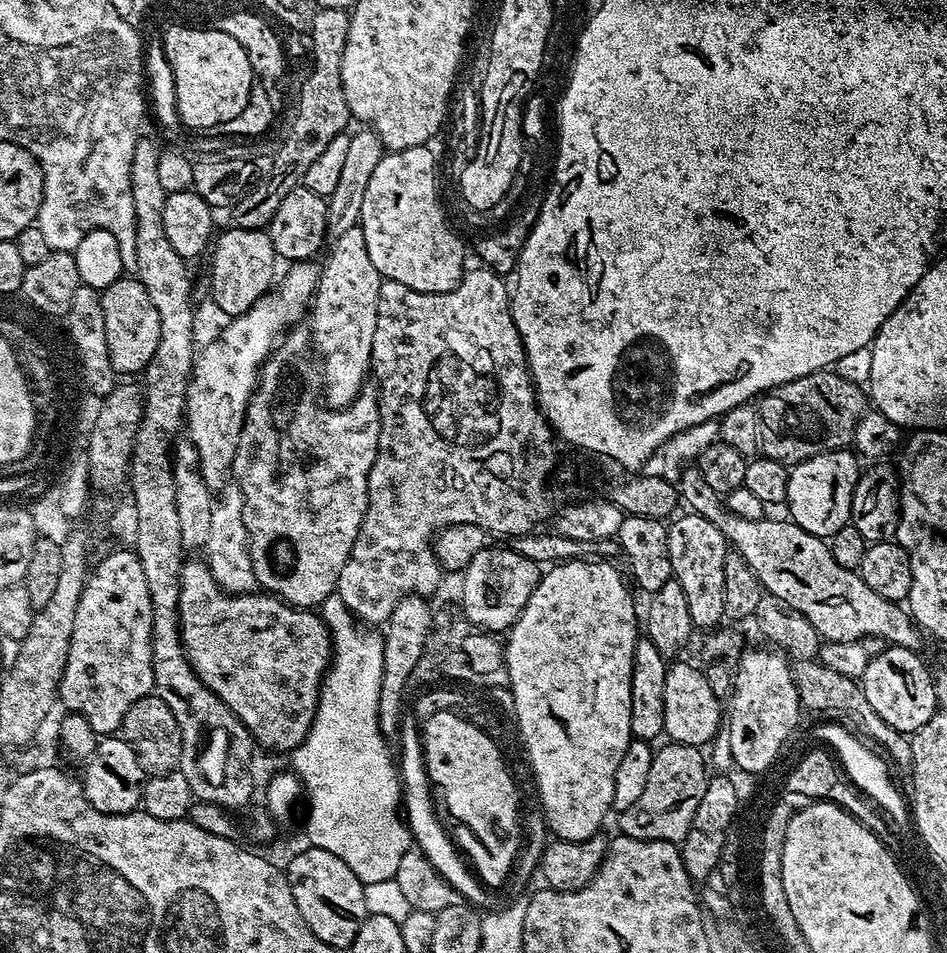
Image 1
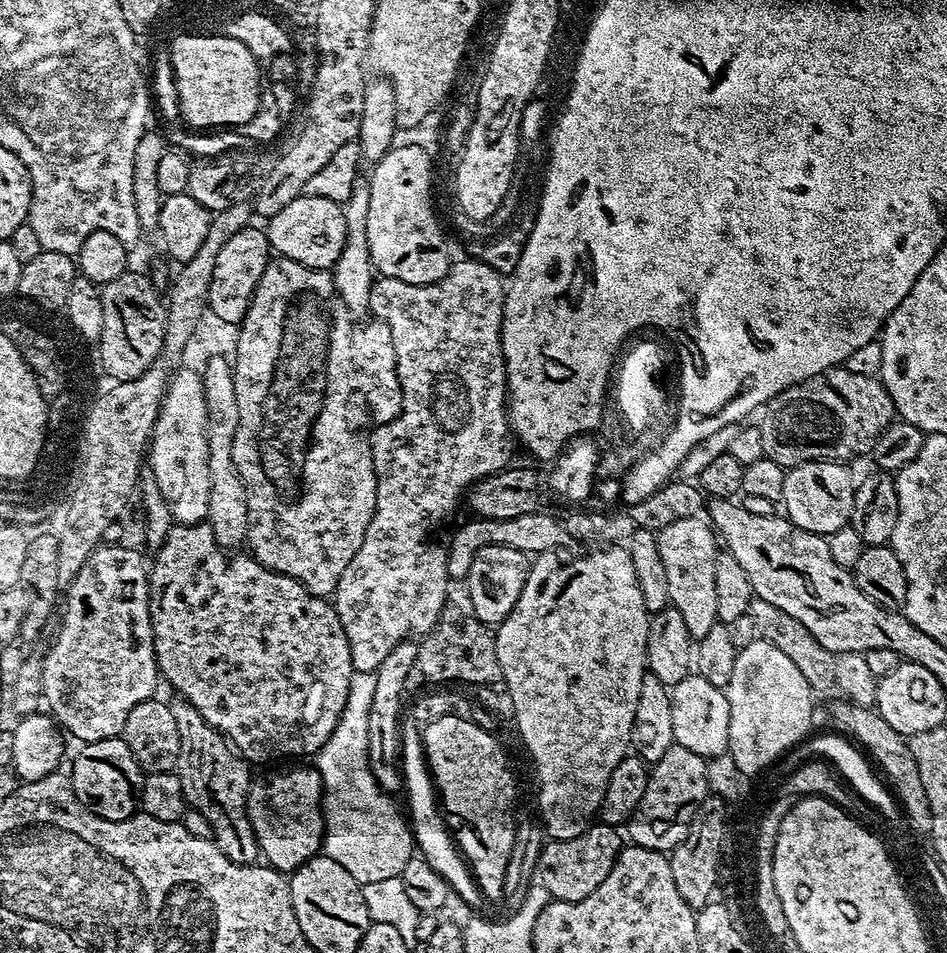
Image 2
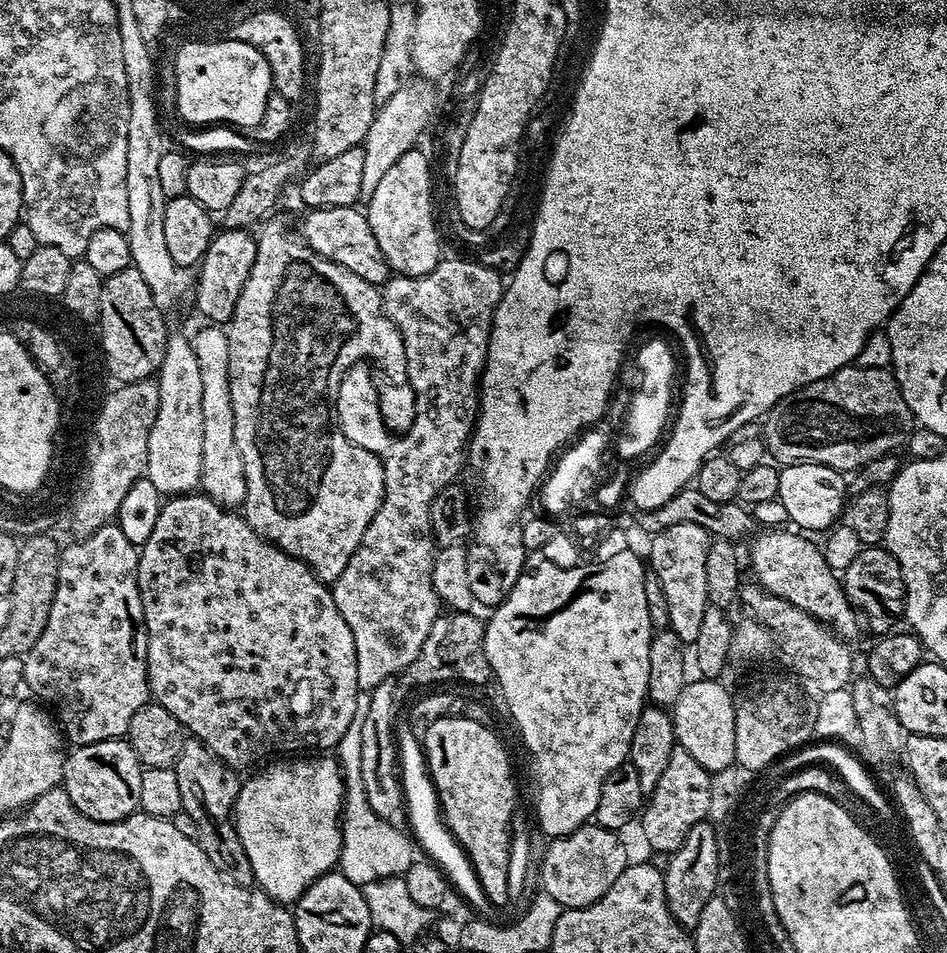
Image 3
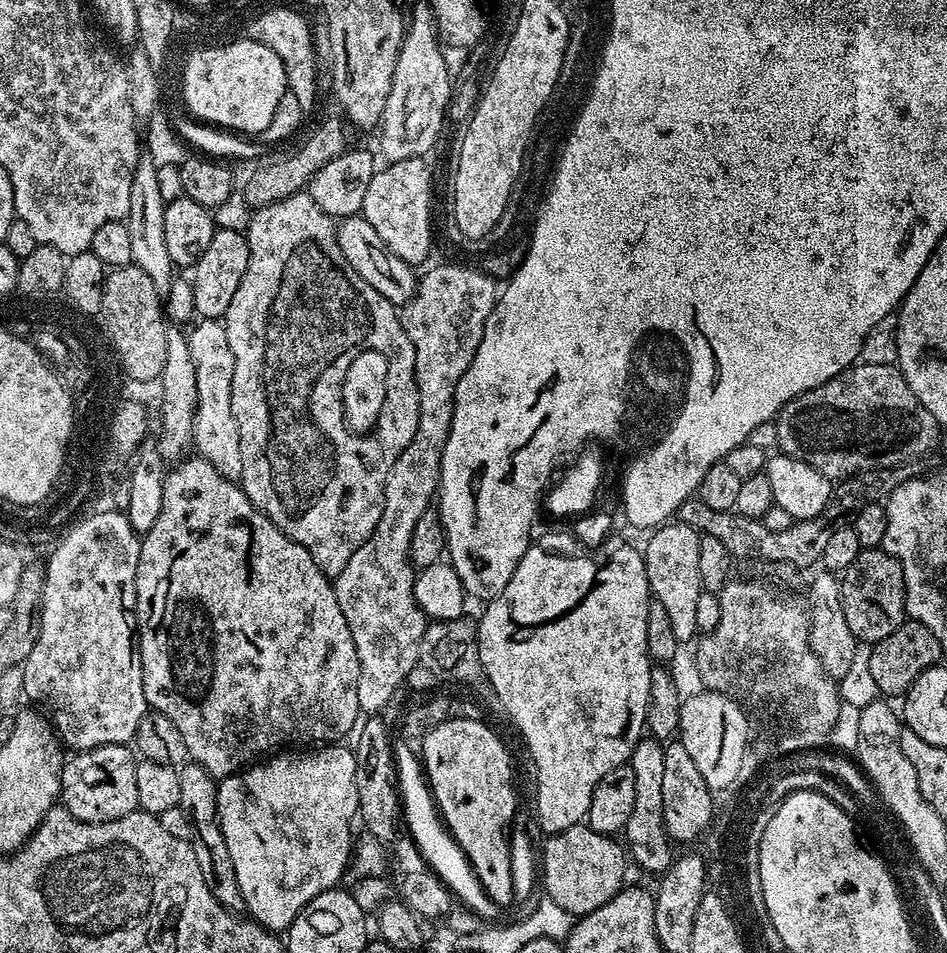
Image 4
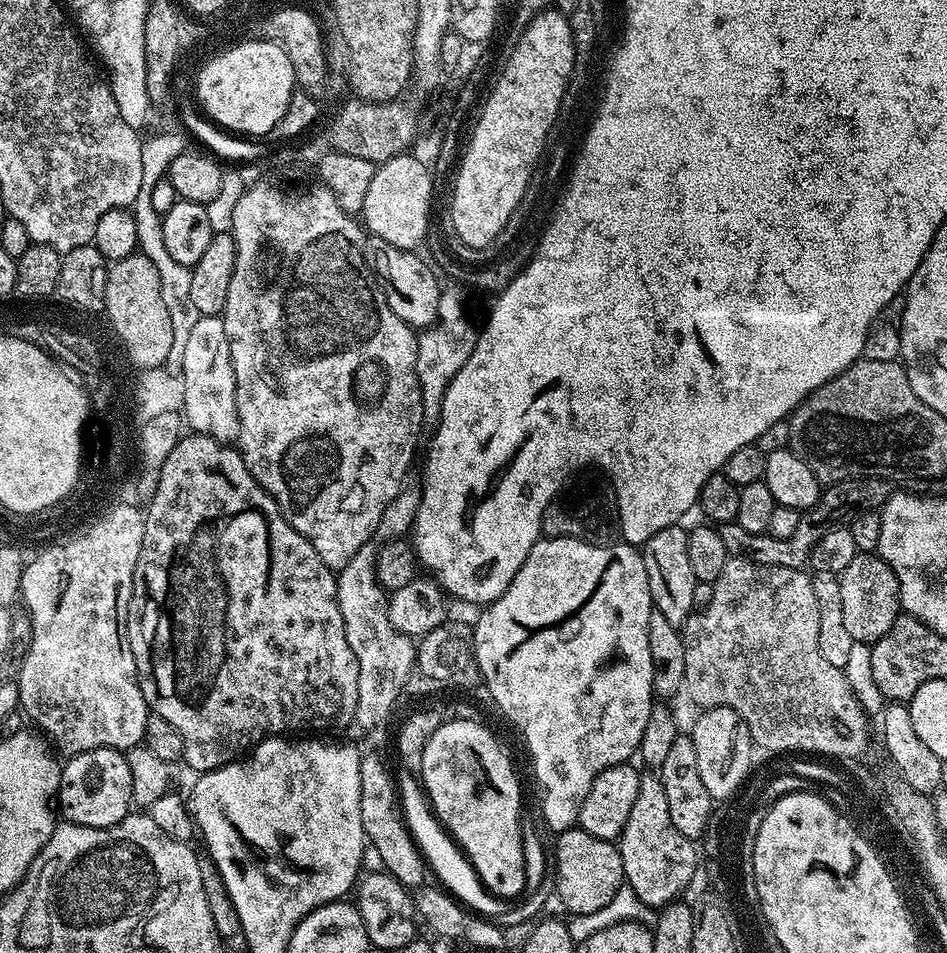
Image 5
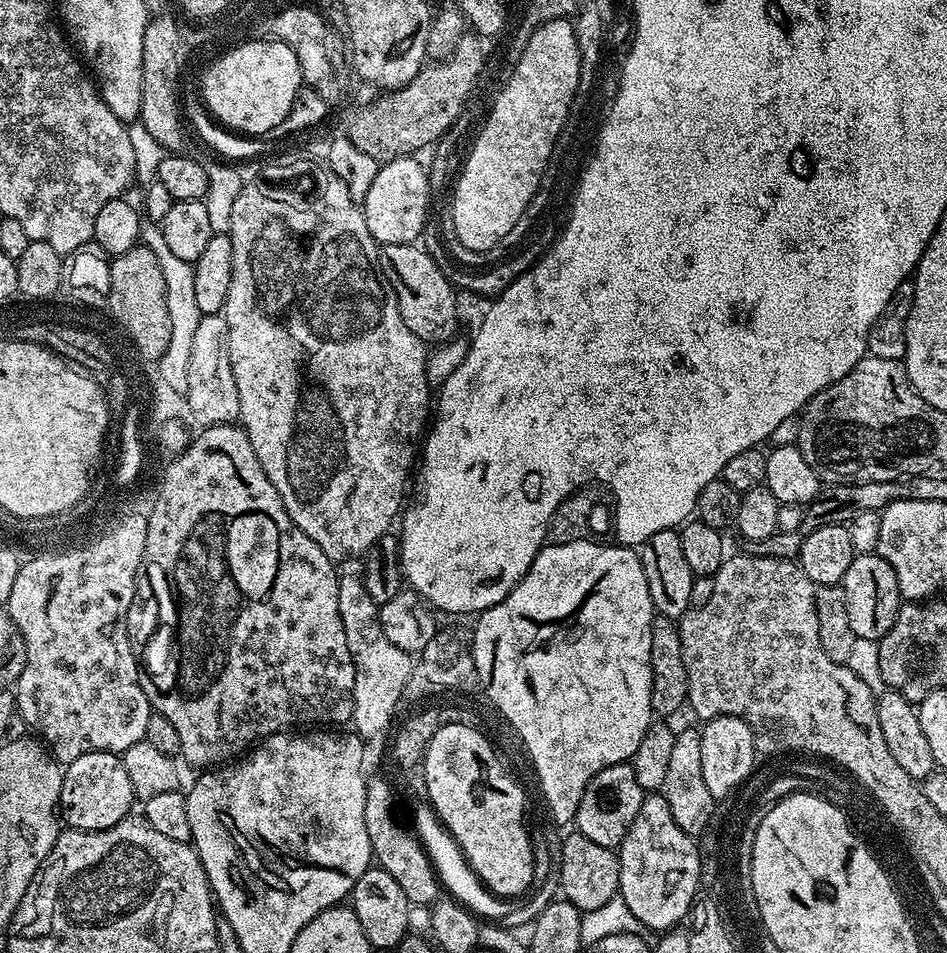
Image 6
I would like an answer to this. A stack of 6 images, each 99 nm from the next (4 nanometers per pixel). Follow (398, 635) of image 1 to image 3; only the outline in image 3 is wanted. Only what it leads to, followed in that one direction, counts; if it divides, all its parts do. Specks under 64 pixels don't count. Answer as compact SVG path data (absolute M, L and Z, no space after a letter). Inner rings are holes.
M392 680L371 689L366 718L362 722L362 786L366 790L366 802L370 802L370 810L385 818L395 817L395 812L400 812L405 803L401 777L398 775L398 749L394 735L394 725L398 720L396 711L398 705Z

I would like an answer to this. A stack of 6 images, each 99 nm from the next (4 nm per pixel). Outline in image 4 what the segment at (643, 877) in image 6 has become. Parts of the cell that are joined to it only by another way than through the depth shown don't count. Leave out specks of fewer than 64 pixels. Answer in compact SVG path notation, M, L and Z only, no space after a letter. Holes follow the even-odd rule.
M641 738L634 746L630 761L632 769L634 770L634 806L630 809L630 818L626 822L626 826L622 833L623 839L626 841L627 851L630 853L634 864L634 859L636 859L638 867L645 868L648 872L656 872L655 874L667 872L674 859L674 851L672 852L674 844L668 835L668 831L664 825L664 819L662 818L662 777L664 759L666 759L666 754L664 753L664 744L661 743L661 741L653 740L651 738Z

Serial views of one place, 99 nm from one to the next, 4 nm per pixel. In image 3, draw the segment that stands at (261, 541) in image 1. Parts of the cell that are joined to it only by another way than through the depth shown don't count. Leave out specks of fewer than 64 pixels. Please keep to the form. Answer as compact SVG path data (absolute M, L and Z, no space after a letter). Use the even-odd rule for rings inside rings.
M267 224L263 225L264 233L259 233L256 241L254 270L250 270L250 278L246 278L246 286L242 286L238 306L234 306L232 319L226 325L230 346L230 402L234 406L234 438L238 442L238 454L242 454L242 466L246 470L246 498L242 505L242 515L245 522L264 540L278 545L286 554L298 558L323 584L331 586L342 574L342 570L346 570L354 550L358 550L362 542L362 534L366 534L366 526L370 526L374 514L378 514L380 503L384 501L382 462L376 457L375 451L362 450L362 446L354 446L354 442L350 442L346 434L342 434L340 424L336 421L338 386L348 368L353 368L363 360L371 362L378 373L376 389L380 395L382 418L389 433L392 434L406 433L410 426L414 426L416 413L414 386L410 386L410 374L406 370L406 346L402 342L402 334L384 312L381 289L358 278L358 274L346 270L346 266L319 256L302 239L299 231L292 229L291 232L284 224Z

